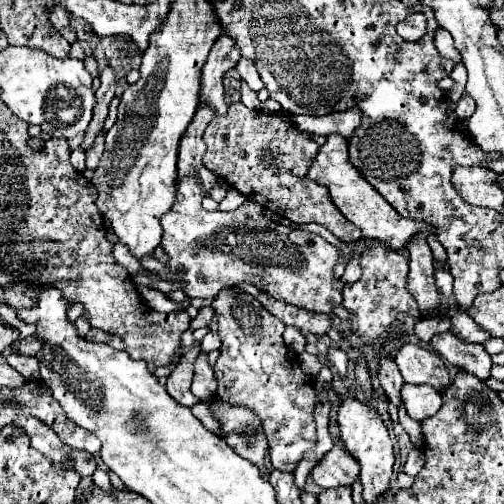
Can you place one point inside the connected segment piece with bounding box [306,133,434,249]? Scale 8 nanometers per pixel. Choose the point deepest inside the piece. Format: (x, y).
(358, 201)

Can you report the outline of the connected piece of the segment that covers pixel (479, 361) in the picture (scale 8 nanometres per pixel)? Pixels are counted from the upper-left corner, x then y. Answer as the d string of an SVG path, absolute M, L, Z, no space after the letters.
M442 333L442 335L434 335L430 345L452 365L456 365L458 369L472 373L478 379L488 379L490 377L490 369L492 369L492 361L490 355L484 351L482 345L474 345L474 343L462 343L460 339L456 339L452 333Z

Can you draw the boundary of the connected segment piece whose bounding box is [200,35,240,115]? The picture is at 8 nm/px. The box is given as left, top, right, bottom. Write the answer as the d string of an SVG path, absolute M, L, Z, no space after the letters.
M220 35L216 43L210 49L208 61L202 69L202 93L200 103L208 103L214 107L218 115L226 115L226 103L224 103L224 91L222 91L222 79L224 73L236 67L240 59L240 51L230 35Z

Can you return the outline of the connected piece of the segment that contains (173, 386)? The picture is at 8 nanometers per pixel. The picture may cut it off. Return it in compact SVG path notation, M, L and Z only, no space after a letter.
M174 369L172 375L168 377L168 383L166 383L166 391L182 405L186 407L192 407L194 403L198 403L198 397L192 395L190 391L190 383L192 383L192 377L194 373L180 373L180 369Z

